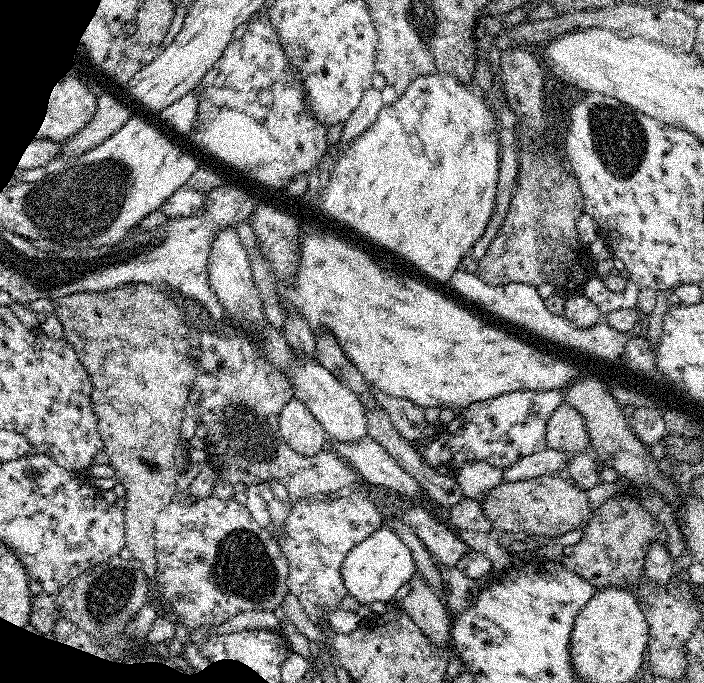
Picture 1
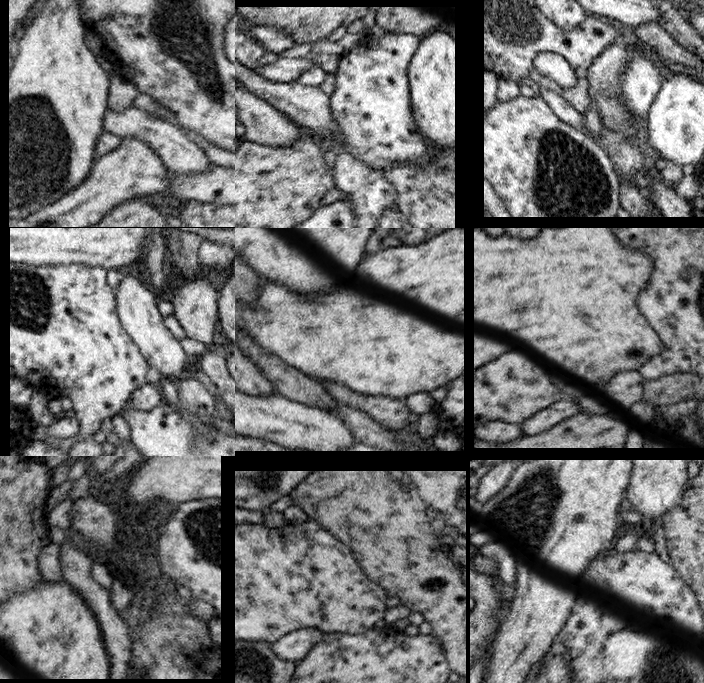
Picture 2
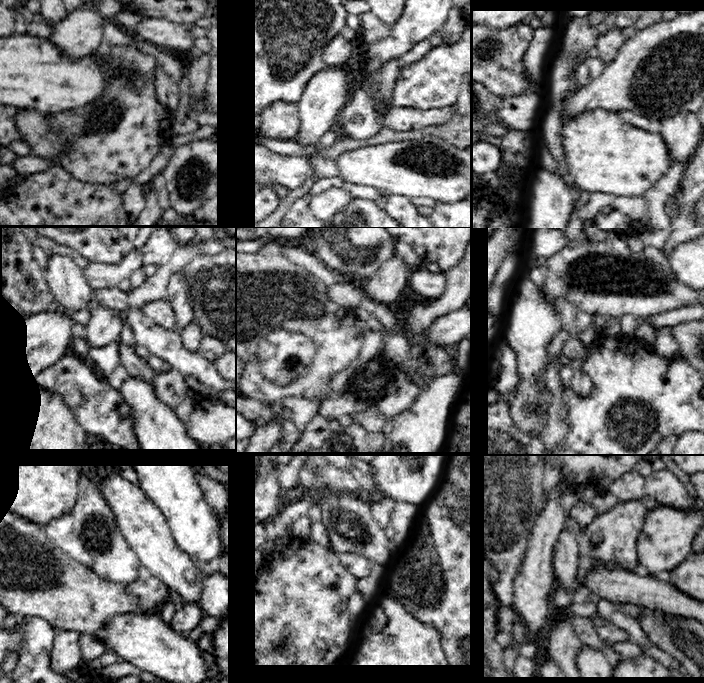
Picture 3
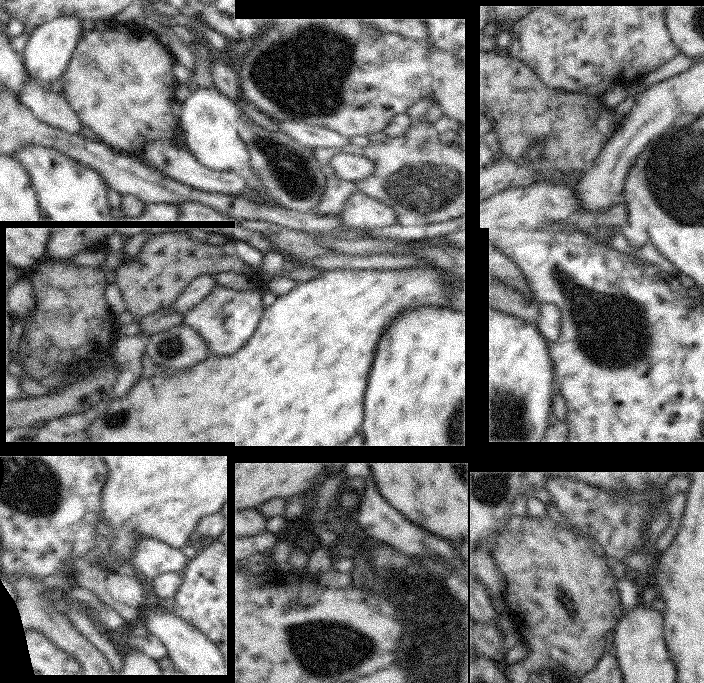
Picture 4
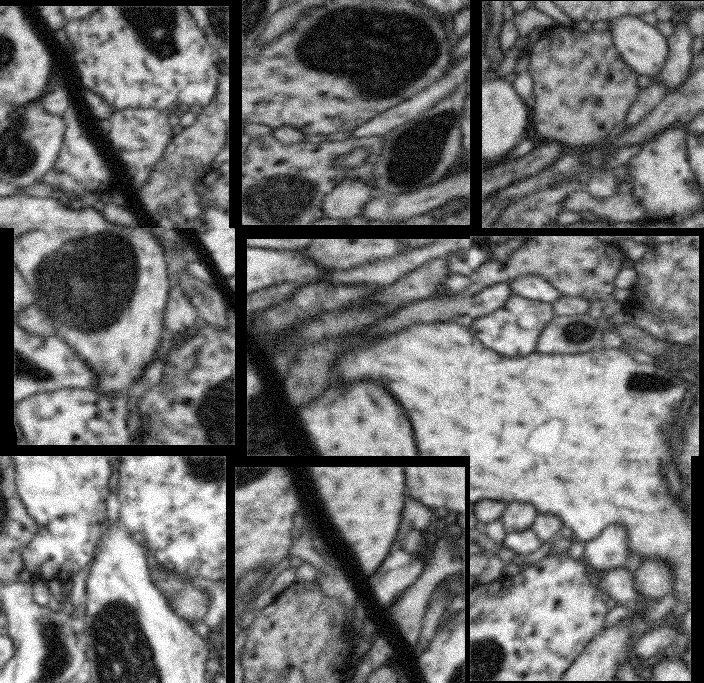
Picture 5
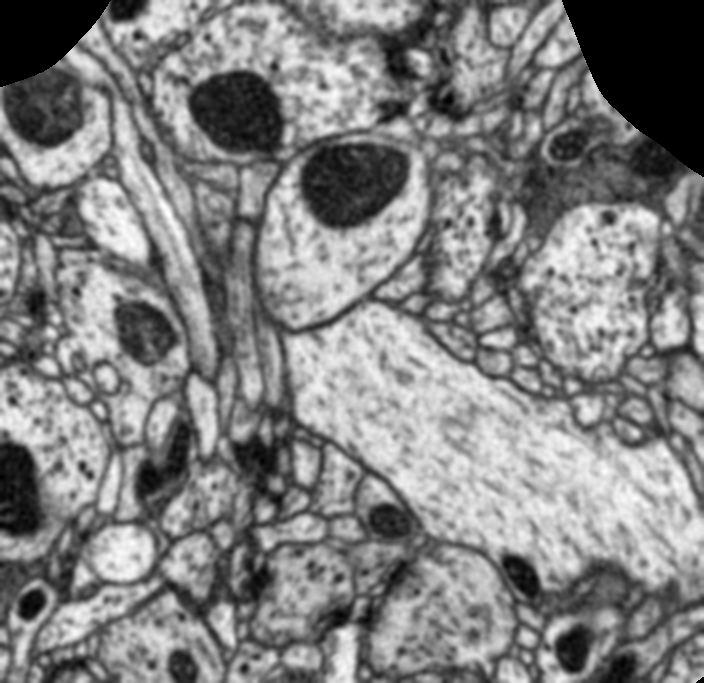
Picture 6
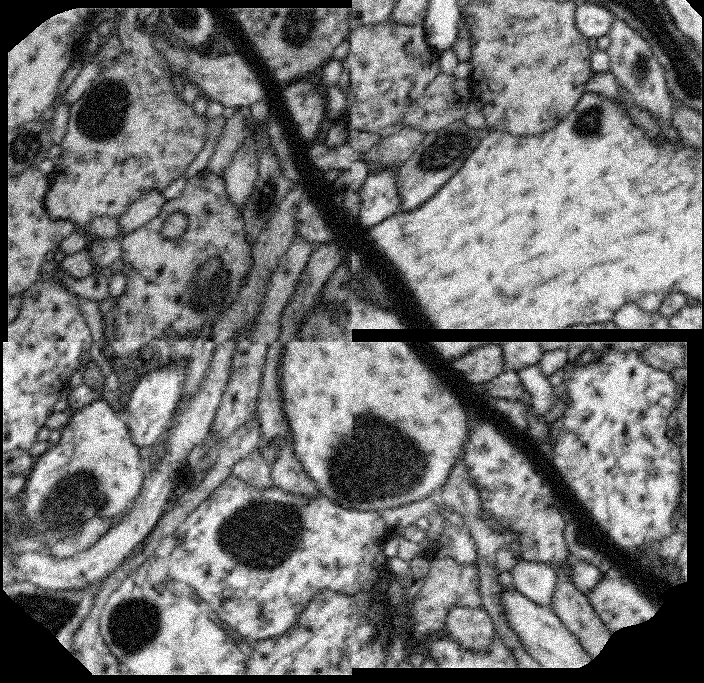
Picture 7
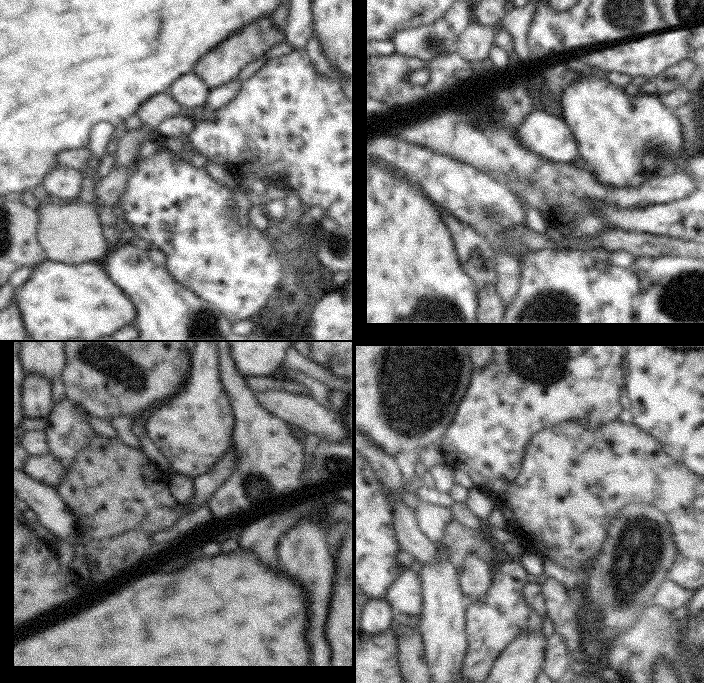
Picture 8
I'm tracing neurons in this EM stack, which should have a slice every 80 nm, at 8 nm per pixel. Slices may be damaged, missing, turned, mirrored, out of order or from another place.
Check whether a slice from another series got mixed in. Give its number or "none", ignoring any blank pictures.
3

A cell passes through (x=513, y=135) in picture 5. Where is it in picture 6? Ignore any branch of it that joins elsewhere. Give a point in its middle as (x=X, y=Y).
(x=122, y=552)

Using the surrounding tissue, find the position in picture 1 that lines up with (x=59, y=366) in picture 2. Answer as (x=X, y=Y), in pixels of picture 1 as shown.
(x=626, y=228)

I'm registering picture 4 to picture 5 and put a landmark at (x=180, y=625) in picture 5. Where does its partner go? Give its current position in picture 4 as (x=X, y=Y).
(x=675, y=544)

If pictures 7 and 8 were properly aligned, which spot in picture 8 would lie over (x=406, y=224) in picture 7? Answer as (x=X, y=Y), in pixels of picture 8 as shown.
(x=185, y=576)

